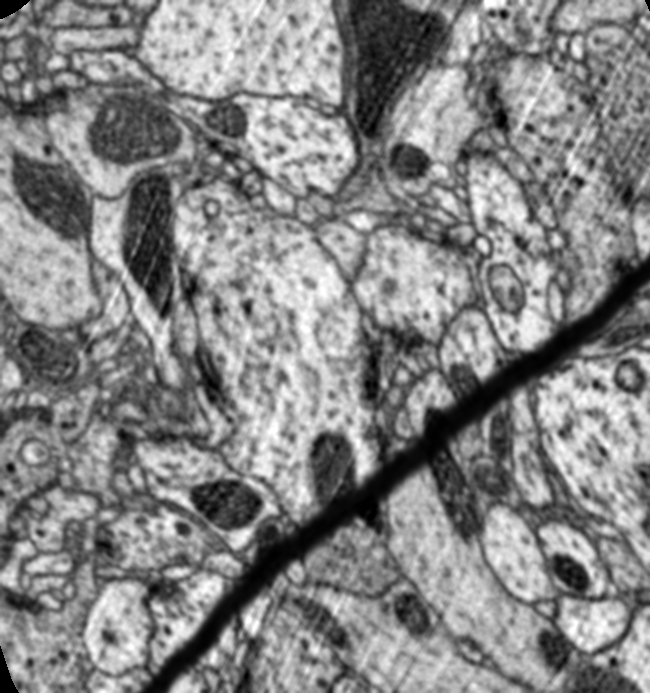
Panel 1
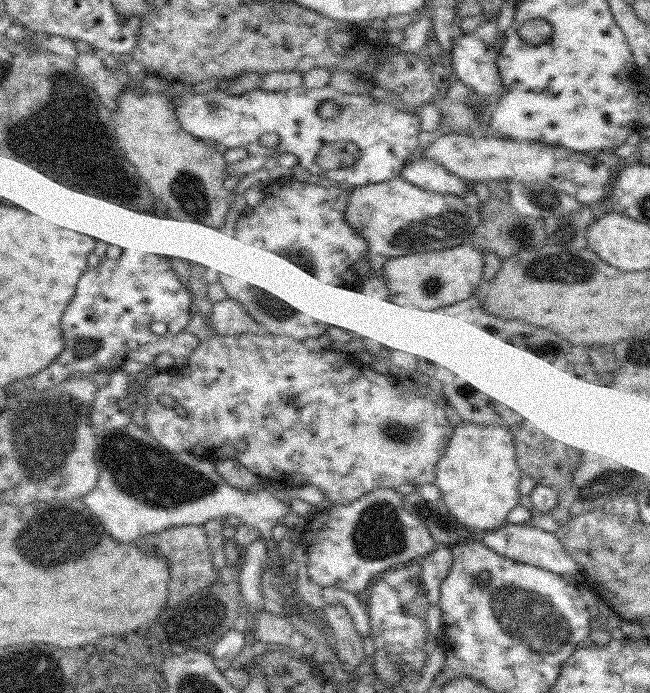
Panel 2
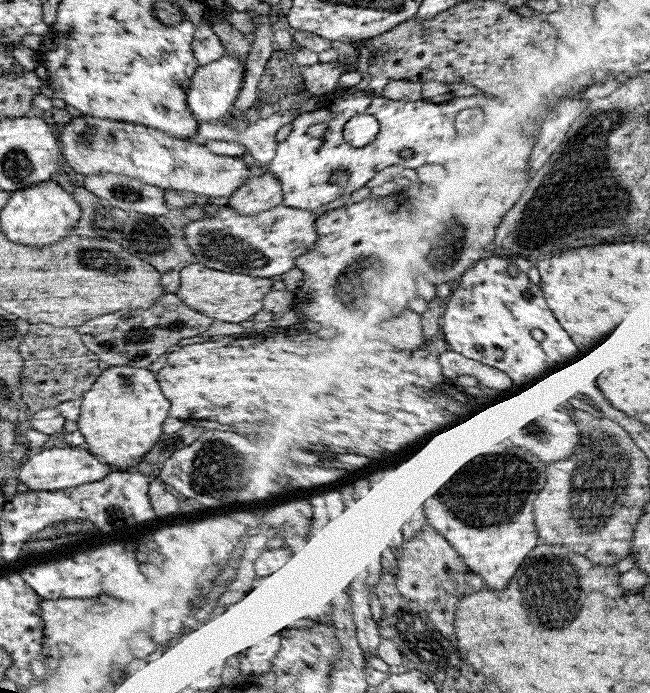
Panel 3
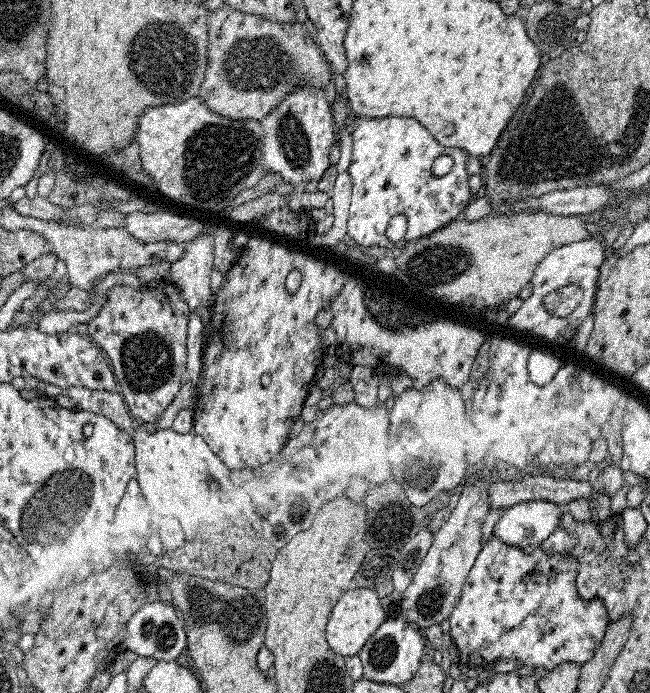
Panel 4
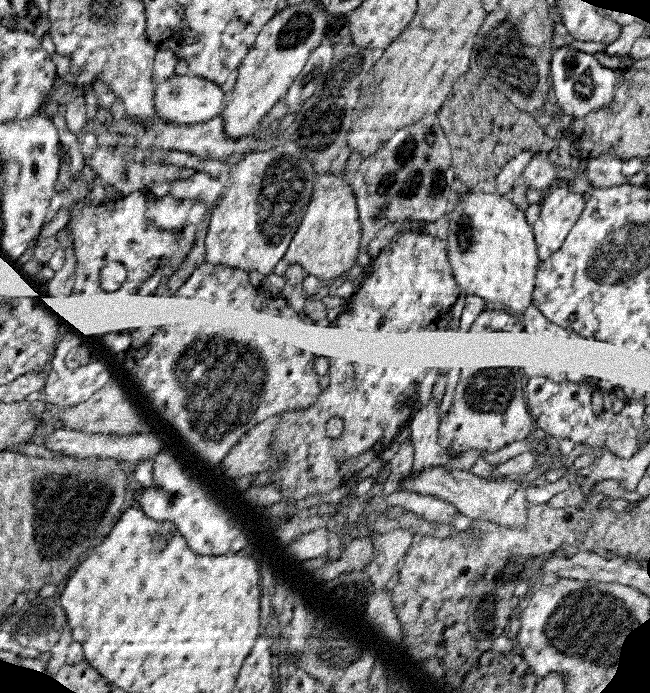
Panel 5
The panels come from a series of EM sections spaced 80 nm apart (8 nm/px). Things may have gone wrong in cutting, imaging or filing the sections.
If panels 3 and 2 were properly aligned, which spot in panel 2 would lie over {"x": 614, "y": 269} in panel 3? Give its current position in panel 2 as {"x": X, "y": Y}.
{"x": 9, "y": 232}

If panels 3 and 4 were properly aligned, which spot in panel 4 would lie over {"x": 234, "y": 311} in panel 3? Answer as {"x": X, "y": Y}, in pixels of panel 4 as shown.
{"x": 338, "y": 425}

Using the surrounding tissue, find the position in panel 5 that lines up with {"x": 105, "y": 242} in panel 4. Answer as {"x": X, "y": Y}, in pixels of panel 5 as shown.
{"x": 486, "y": 510}

